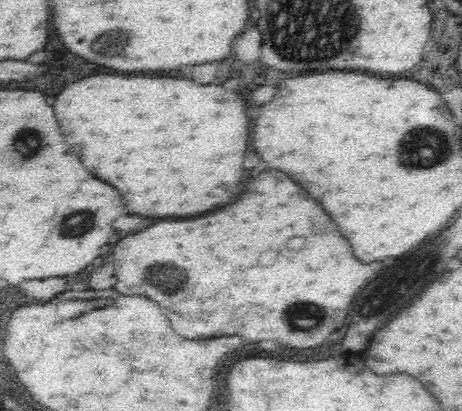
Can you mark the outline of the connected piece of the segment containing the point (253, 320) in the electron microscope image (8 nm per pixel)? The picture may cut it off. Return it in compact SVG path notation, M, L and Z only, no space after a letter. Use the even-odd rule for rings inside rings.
M266 170L258 178L252 178L240 194L240 200L234 200L232 208L228 206L194 220L158 222L134 236L122 238L112 250L112 262L116 270L114 290L124 296L146 296L158 302L174 332L188 340L238 334L250 342L278 340L290 348L324 344L330 332L344 326L354 296L384 268L384 262L360 264L352 256L348 242L338 234L330 216L308 192L280 170ZM292 236L306 238L306 246L300 252L286 248L286 240ZM174 272L182 276L180 282L170 282L170 286L166 286L166 280L176 276Z

